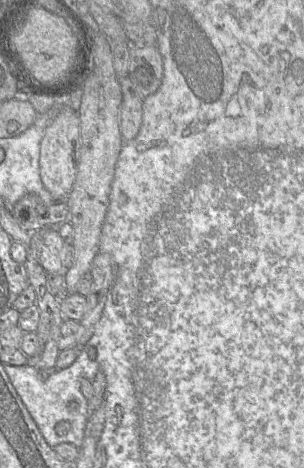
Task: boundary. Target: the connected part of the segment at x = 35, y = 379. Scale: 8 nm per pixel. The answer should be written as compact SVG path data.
M84 345L77 359L64 369L40 370L35 365L9 364L4 364L4 369L45 441L51 447L69 443L79 448L89 419L88 400L81 392L80 382L82 378L93 380L99 371L96 359L88 356L88 346Z

